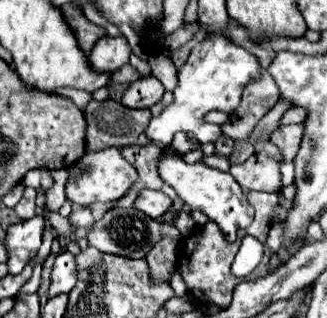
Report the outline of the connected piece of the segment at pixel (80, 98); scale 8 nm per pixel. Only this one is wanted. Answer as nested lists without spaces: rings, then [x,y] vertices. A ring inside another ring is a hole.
[[[57,90],[55,94],[63,94],[63,96],[67,96],[67,98],[73,98],[73,102],[75,102],[81,110],[85,110],[87,104],[93,100],[93,96],[91,96],[89,92],[83,92],[83,90]]]

